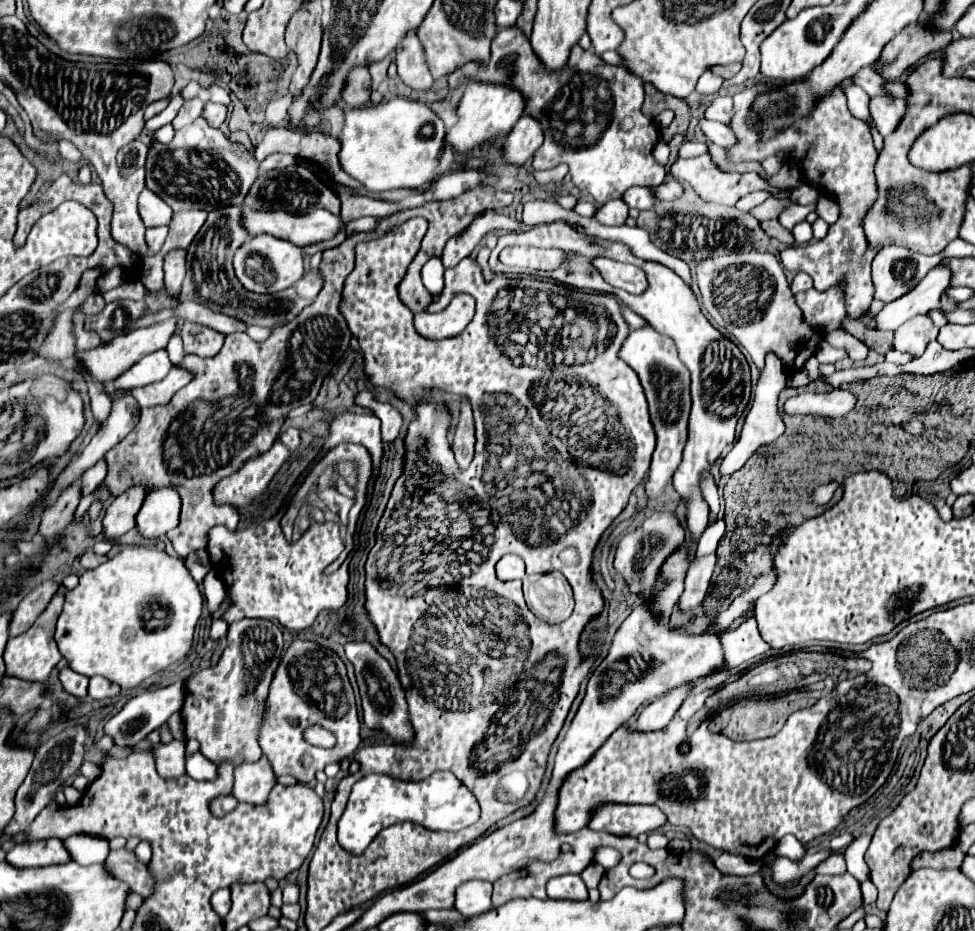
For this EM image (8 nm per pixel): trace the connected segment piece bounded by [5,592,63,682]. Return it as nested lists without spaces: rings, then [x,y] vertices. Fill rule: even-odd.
[[[59,592],[49,606],[43,610],[41,618],[37,618],[37,622],[23,632],[21,636],[9,638],[7,648],[5,648],[5,666],[7,666],[7,676],[15,676],[15,678],[23,678],[23,680],[33,680],[33,682],[45,682],[51,674],[51,670],[59,664],[61,654],[57,650],[57,644],[53,640],[55,634],[55,622],[57,616],[61,614],[63,608],[63,592]]]

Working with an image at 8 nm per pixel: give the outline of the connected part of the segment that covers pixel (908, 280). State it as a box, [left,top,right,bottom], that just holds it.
[873,246,941,302]

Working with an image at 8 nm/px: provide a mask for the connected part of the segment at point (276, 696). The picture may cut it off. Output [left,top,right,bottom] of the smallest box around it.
[259,640,359,784]

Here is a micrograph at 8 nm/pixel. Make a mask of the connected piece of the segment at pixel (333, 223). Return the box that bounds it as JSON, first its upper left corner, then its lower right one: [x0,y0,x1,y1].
[241,210,343,246]

